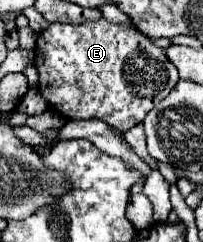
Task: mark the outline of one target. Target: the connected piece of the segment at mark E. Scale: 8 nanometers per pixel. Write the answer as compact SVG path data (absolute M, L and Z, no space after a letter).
M107 19L85 21L81 25L51 23L37 37L35 67L39 71L39 93L65 119L101 119L119 131L127 131L141 123L145 115L169 95L179 81L177 69L167 61L161 47L157 47L147 35L127 23L111 23Z

